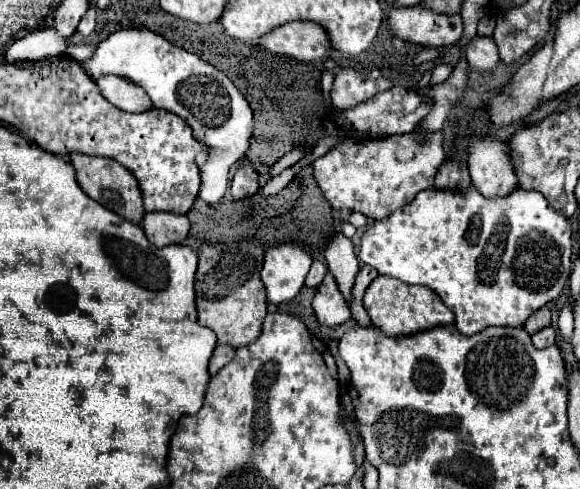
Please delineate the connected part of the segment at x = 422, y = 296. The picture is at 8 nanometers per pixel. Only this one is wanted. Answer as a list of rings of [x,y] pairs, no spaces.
[[[377,276],[363,296],[363,306],[373,322],[383,334],[397,338],[397,336],[411,336],[419,334],[437,326],[451,326],[455,322],[453,312],[441,302],[441,298],[425,288],[425,286],[409,286],[401,280],[389,276]]]

